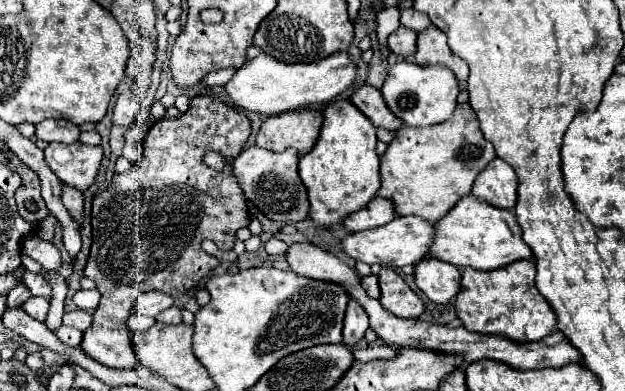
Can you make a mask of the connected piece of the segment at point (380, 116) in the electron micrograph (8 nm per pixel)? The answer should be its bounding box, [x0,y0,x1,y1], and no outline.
[351,84,401,132]

